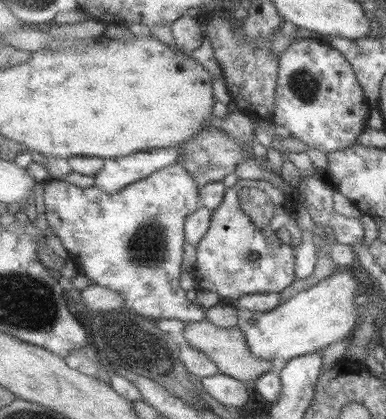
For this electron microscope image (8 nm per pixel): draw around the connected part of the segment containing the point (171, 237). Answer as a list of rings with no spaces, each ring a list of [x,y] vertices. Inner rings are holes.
[[[177,162],[113,194],[95,186],[79,188],[59,179],[48,180],[44,190],[48,225],[60,236],[81,274],[96,285],[119,292],[125,299],[125,309],[135,314],[155,320],[174,318],[189,323],[206,319],[206,308],[187,300],[187,290],[181,288],[181,276],[185,272],[181,266],[185,256],[186,221],[203,206],[202,188],[186,166]]]

